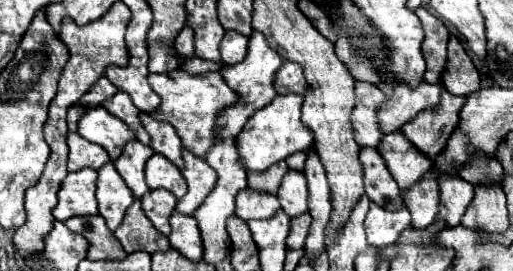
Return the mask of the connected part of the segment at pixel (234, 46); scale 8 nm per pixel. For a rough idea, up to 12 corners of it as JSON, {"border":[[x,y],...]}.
{"border":[[227,31],[221,41],[225,65],[247,55],[247,35]]}

